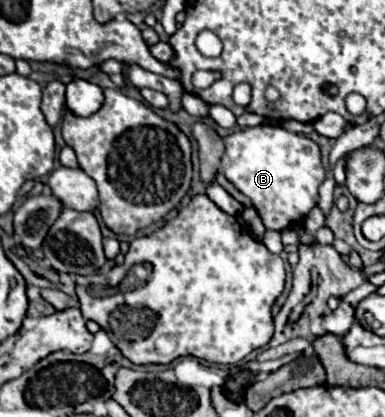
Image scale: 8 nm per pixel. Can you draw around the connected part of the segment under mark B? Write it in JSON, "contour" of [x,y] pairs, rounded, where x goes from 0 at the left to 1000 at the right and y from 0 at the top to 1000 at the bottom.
{"contour":[[[719,300],[636,305],[579,338],[584,365],[574,376],[574,410],[673,501],[694,549],[735,554],[823,492],[829,444],[844,434],[844,405],[818,338]]]}

